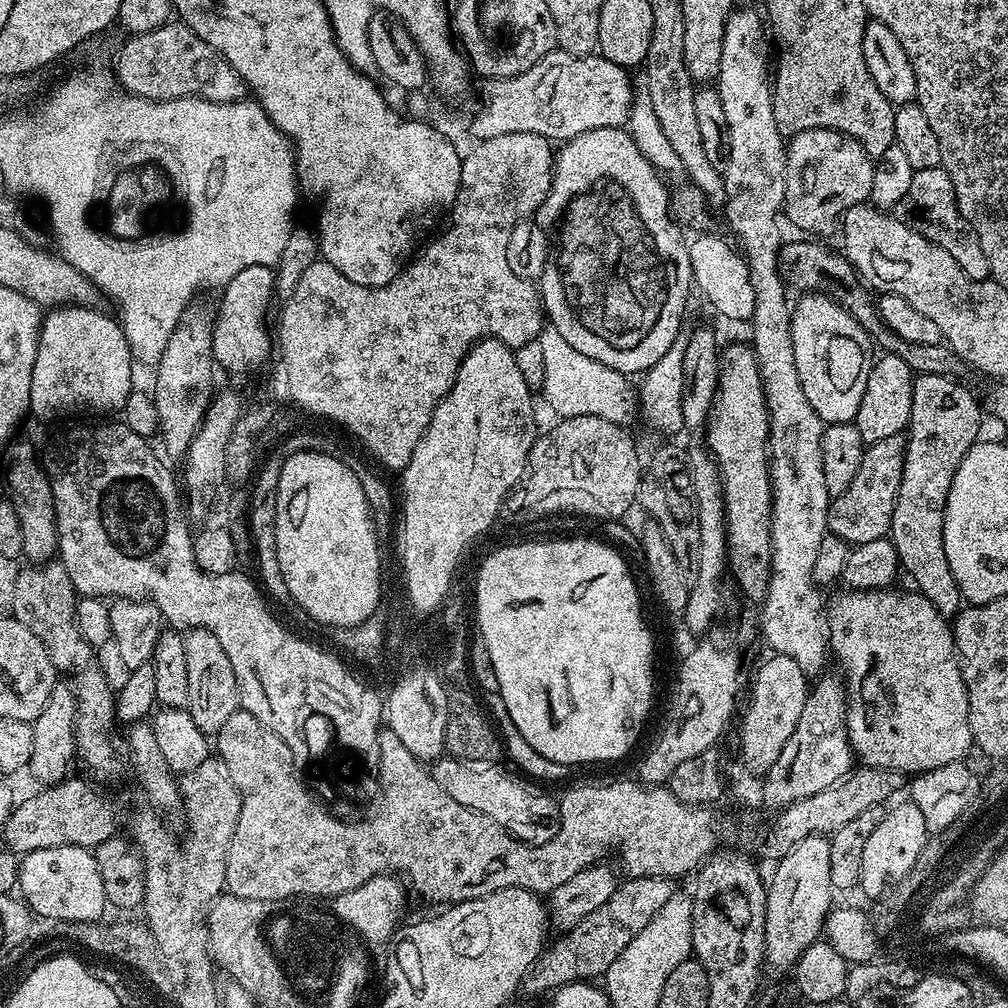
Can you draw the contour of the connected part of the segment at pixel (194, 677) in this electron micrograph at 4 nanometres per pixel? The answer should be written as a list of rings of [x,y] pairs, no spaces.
[[[190,628],[183,633],[184,645],[186,646],[186,675],[190,685],[190,698],[186,711],[194,718],[198,730],[202,730],[205,736],[215,737],[217,732],[226,726],[230,714],[234,714],[240,708],[240,691],[238,682],[234,678],[234,666],[230,666],[230,658],[226,658],[226,650],[222,650],[222,642],[210,634],[205,628]]]

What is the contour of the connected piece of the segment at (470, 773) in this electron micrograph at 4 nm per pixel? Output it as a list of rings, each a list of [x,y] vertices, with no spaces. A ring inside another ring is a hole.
[[[441,758],[431,765],[432,777],[454,798],[454,802],[462,802],[470,810],[490,818],[500,828],[505,828],[515,840],[524,844],[545,844],[558,834],[560,829],[560,805],[557,797],[547,796],[539,783],[517,774],[507,772],[492,758],[471,760],[457,758],[448,760]],[[516,775],[516,776],[515,776]],[[540,787],[540,788],[539,788]]]

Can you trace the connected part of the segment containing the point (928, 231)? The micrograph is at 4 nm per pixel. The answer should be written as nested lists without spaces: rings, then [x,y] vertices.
[[[918,168],[913,171],[910,190],[906,190],[906,198],[902,205],[902,216],[931,244],[942,246],[942,250],[949,252],[954,262],[962,266],[962,270],[971,280],[989,279],[986,254],[982,254],[982,242],[978,242],[966,218],[962,218],[954,194],[954,182],[950,182],[950,174],[946,174],[944,168]]]

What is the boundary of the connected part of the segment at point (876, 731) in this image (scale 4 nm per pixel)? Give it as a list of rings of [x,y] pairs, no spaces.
[[[874,588],[871,590],[844,590],[841,596],[836,596],[826,608],[826,639],[830,645],[831,655],[836,656],[836,660],[840,663],[839,671],[842,673],[843,679],[846,681],[846,699],[848,701],[848,741],[852,744],[852,751],[855,759],[859,761],[861,765],[869,768],[883,768],[885,770],[891,770],[899,772],[901,774],[919,774],[921,772],[929,772],[934,770],[938,766],[946,766],[947,764],[958,764],[965,759],[964,755],[968,751],[973,751],[974,745],[972,742],[972,731],[970,730],[970,722],[968,721],[968,695],[966,694],[966,686],[964,685],[964,679],[962,678],[962,670],[960,669],[960,661],[956,658],[956,644],[952,641],[952,630],[949,621],[942,614],[938,614],[938,610],[934,610],[932,603],[924,596],[921,596],[919,592],[915,590],[909,590],[909,592],[892,592],[896,590],[889,590],[888,588]]]

